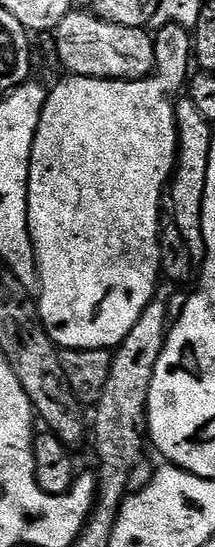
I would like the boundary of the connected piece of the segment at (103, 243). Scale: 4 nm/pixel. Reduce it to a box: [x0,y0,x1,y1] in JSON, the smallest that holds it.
[28,24,194,350]

